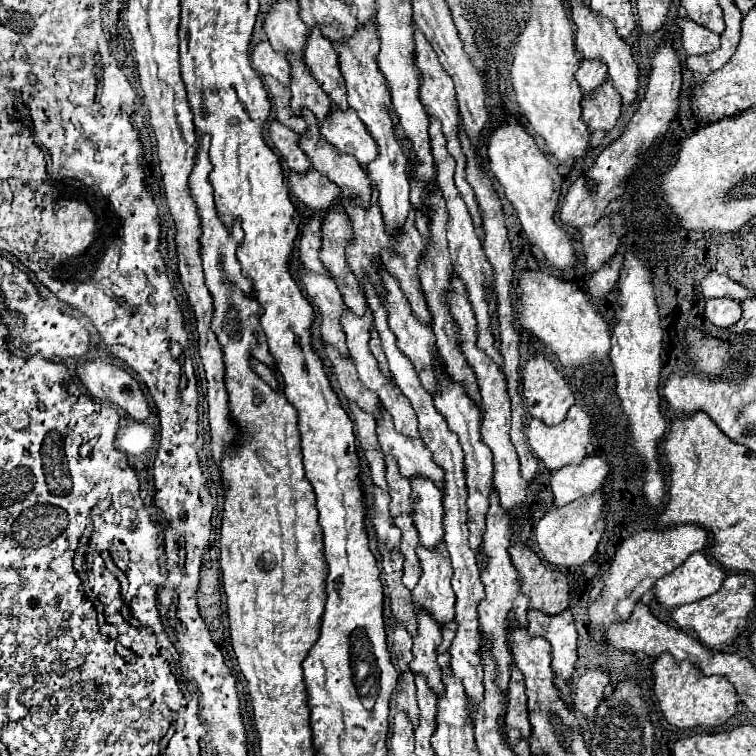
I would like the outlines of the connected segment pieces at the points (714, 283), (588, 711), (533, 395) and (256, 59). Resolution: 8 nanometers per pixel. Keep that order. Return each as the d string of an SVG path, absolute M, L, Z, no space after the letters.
M710 273L708 277L704 277L700 281L700 293L704 299L712 299L712 297L730 297L736 301L742 301L746 297L752 297L752 293L738 285L736 281L728 279L726 275L718 275L718 273Z
M588 669L578 679L576 693L572 695L572 705L580 713L584 713L588 721L596 719L596 707L602 703L602 699L606 699L604 689L606 689L608 681L610 681L610 677L602 669Z
M542 355L532 357L522 369L522 393L526 397L528 413L542 423L560 423L574 405L574 395L564 377Z
M268 41L254 45L252 49L252 67L262 75L272 75L282 85L290 85L290 65L284 55L272 49Z

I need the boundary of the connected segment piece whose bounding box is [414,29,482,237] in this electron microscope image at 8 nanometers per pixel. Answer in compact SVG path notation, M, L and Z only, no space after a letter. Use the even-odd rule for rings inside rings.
M416 29L414 31L414 41L416 41L416 67L420 67L420 101L422 101L422 105L424 105L424 109L426 109L426 113L428 115L432 115L432 117L438 117L440 119L440 123L442 123L442 131L444 131L444 137L446 137L446 141L448 141L448 153L456 159L456 187L458 187L458 191L460 191L460 197L464 199L464 203L468 205L468 211L472 213L472 219L474 219L474 227L476 227L476 233L478 233L478 237L482 235L482 229L480 229L480 225L482 225L482 219L480 219L480 211L478 211L478 205L476 205L476 197L474 197L474 191L472 191L472 187L468 185L468 181L466 181L466 157L464 157L464 153L462 153L462 149L460 149L460 141L458 141L458 103L456 103L456 95L454 95L454 83L452 83L452 77L440 67L440 63L438 63L438 59L436 59L436 53L432 51L432 45L424 39L424 33L420 31L420 29Z

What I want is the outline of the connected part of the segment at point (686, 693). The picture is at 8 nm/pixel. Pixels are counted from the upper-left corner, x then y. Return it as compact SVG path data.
M662 653L654 665L654 697L660 703L660 711L674 727L716 727L724 725L736 713L736 689L728 679L704 677L692 663L676 661L672 655Z

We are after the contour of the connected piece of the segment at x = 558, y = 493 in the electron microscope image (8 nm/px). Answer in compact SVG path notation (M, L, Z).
M588 455L580 465L564 465L552 473L550 487L554 493L554 505L564 507L570 501L596 493L604 477L608 475L608 465L598 455Z

